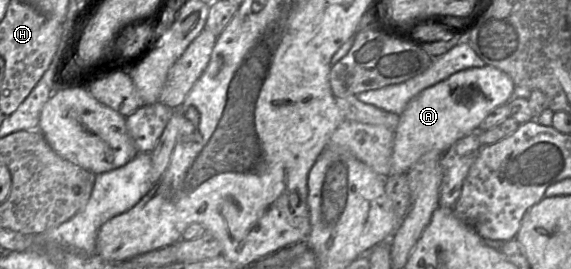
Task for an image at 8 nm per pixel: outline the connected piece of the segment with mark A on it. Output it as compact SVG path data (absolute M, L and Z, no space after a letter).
M486 65L459 71L421 91L409 101L404 111L399 115L399 123L394 130L390 175L405 174L424 154L431 151L445 153L465 135L478 132L478 126L493 109L507 104L512 99L514 88L515 84L508 74Z

